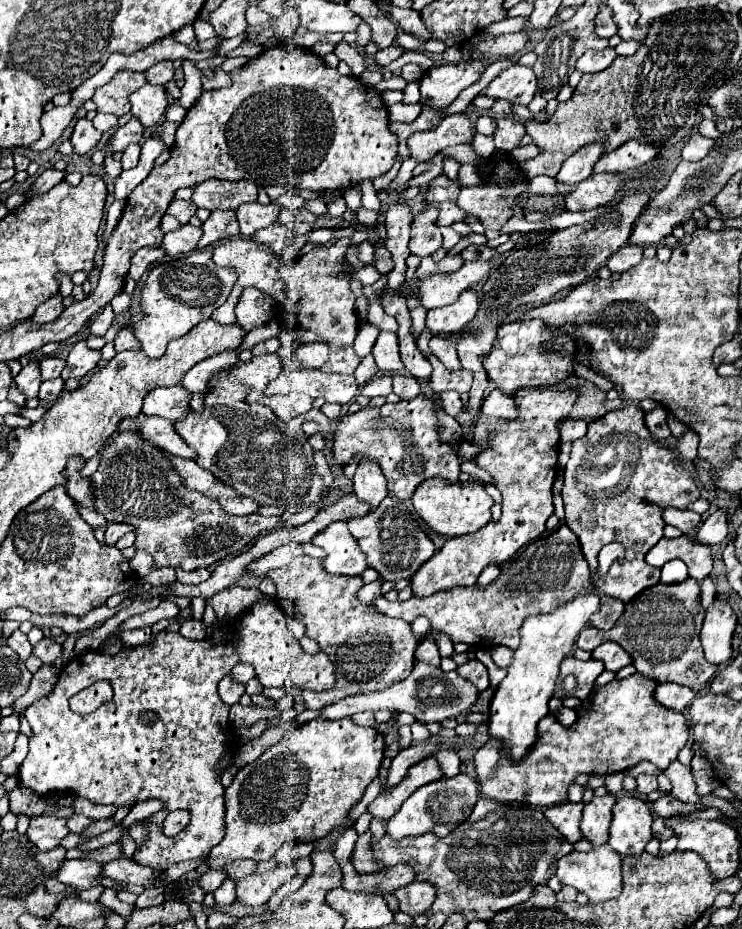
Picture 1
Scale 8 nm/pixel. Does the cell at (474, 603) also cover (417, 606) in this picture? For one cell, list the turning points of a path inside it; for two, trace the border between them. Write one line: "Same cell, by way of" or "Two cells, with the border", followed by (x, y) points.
Same cell, by way of (473, 602)

